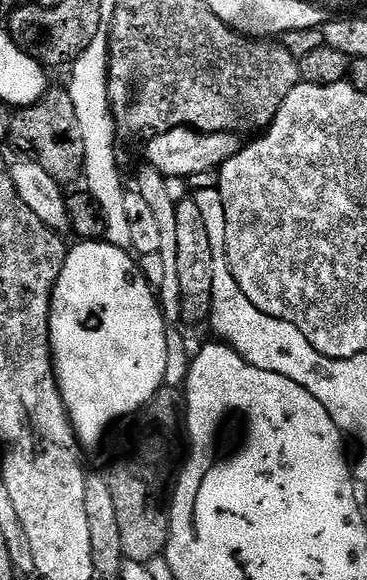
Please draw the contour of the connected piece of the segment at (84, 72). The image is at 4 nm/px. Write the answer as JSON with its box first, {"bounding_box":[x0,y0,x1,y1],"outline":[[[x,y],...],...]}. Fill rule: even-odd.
{"bounding_box":[67,26,133,250],"outline":[[[103,26],[98,30],[96,37],[89,43],[89,48],[81,55],[70,68],[71,77],[67,83],[67,90],[75,106],[76,116],[83,136],[84,188],[101,205],[103,216],[106,217],[106,233],[104,240],[115,248],[131,250],[133,236],[130,224],[126,218],[125,197],[127,187],[119,171],[117,157],[117,133],[119,126],[111,111],[108,101],[108,65],[110,63],[110,28]]]}

